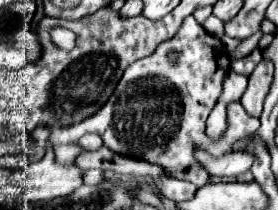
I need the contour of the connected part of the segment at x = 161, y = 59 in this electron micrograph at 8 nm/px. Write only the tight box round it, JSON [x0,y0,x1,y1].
[49,16,259,186]

